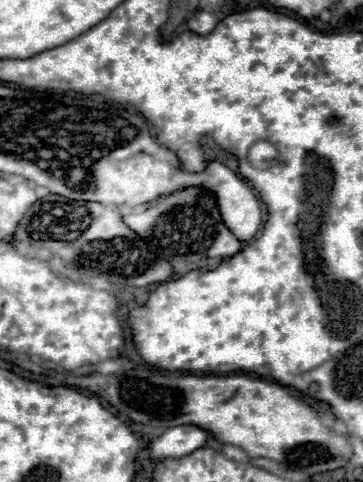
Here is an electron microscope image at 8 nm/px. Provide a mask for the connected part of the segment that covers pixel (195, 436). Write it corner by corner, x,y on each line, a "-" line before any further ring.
180,425
166,429
158,439
154,439
148,447
152,459
168,459
188,455
200,447
204,447
208,433
196,425

